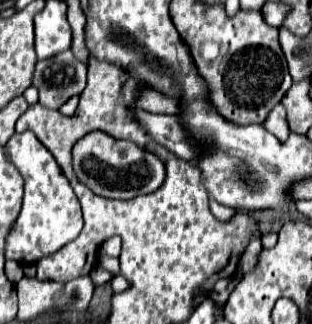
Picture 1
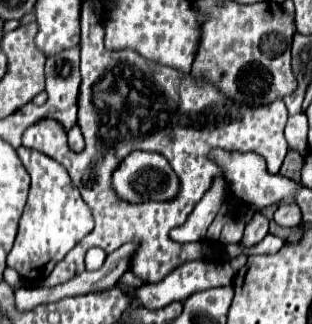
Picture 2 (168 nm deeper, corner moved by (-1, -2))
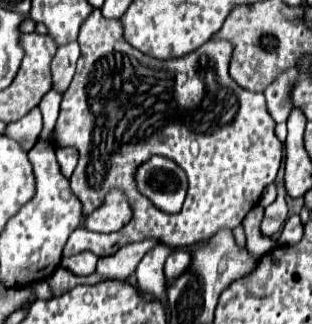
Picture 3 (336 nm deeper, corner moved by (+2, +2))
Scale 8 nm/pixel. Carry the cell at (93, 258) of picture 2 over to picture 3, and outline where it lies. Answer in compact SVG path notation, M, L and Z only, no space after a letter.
M83 251L83 253L77 253L77 257L69 257L69 261L63 261L61 267L73 271L75 275L91 275L95 271L97 259L99 257L95 253Z

